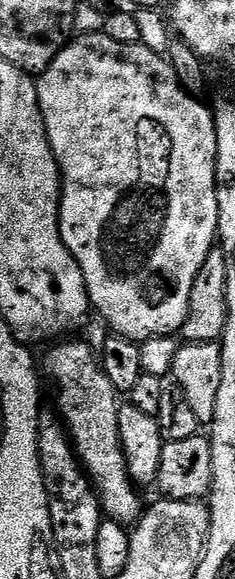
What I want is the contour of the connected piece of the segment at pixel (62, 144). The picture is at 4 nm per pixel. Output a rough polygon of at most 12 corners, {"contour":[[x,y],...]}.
{"contour":[[70,39],[35,83],[61,237],[124,340],[180,333],[218,239],[213,112]]}

